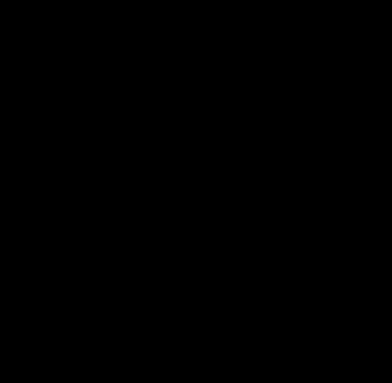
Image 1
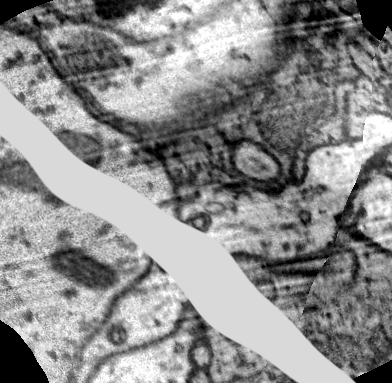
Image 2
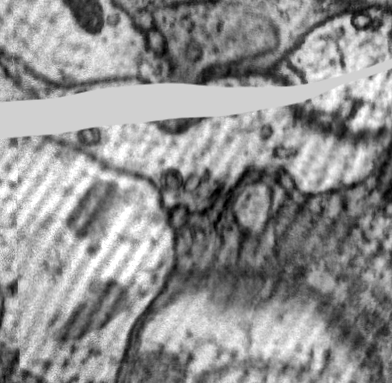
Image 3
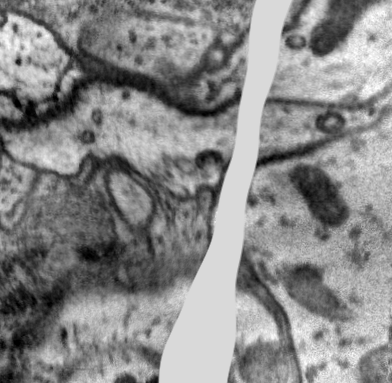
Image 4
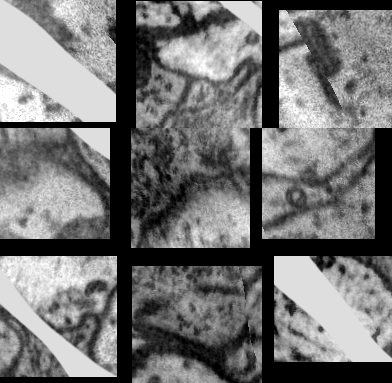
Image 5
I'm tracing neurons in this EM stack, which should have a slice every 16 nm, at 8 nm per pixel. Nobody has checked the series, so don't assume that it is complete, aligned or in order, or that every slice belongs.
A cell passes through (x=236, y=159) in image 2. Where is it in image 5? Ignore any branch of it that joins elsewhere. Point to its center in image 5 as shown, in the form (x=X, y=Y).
(x=3, y=344)

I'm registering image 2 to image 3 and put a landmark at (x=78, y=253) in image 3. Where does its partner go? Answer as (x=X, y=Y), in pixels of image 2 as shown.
(x=46, y=238)

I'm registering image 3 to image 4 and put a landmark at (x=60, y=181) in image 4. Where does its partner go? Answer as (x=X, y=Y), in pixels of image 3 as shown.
(x=316, y=200)

